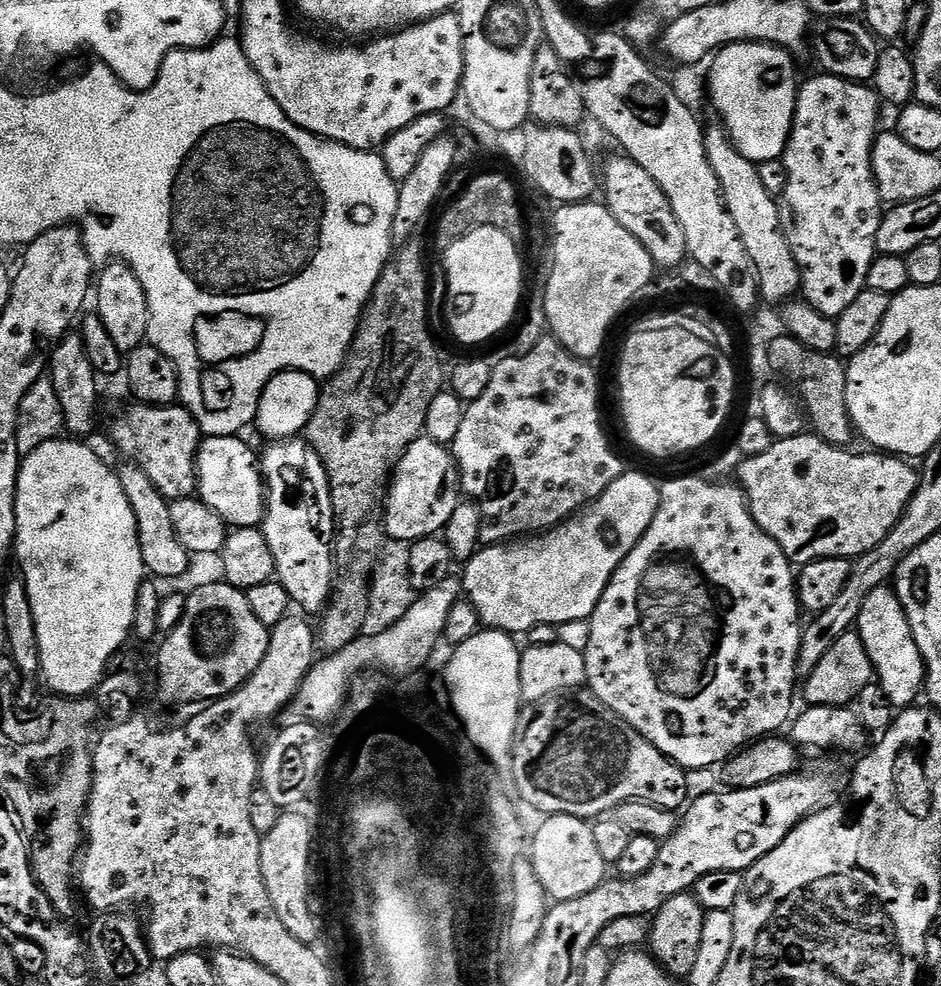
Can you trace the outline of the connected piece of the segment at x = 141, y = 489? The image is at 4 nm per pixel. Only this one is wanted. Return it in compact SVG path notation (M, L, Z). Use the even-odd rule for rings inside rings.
M124 462L121 465L121 468L118 468L118 475L122 482L122 490L126 490L126 498L134 510L134 518L138 526L138 542L142 550L142 562L145 569L151 575L153 572L157 576L155 577L157 581L176 580L179 576L186 575L188 567L194 563L194 560L186 550L186 546L178 542L178 534L174 534L174 526L170 523L169 501L165 500L154 486L154 482L146 478L146 474L137 464Z

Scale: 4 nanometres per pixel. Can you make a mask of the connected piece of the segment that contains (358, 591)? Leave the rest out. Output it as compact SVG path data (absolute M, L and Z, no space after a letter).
M409 242L399 249L389 259L388 265L382 270L378 282L372 291L372 297L368 299L368 306L364 309L364 314L360 318L360 326L356 336L352 339L352 347L344 358L344 364L336 371L333 376L327 377L326 383L321 387L320 397L317 402L317 409L314 410L313 417L310 418L306 429L306 443L316 456L320 459L320 464L324 467L324 472L328 475L328 485L326 491L332 498L332 519L336 521L334 533L334 559L336 561L336 579L332 586L332 599L323 613L320 628L318 624L318 644L321 649L325 648L325 653L331 654L342 650L350 642L354 642L356 637L361 635L363 630L363 619L366 618L368 608L369 587L372 582L373 572L376 561L380 557L382 542L386 537L384 530L384 513L386 511L386 501L388 499L388 485L392 482L392 474L395 472L398 462L406 454L409 446L415 440L421 439L426 422L426 410L430 410L430 402L446 384L446 368L440 365L440 352L436 349L436 344L432 341L432 336L428 333L428 268L424 265L424 256L420 253L420 248L416 242Z

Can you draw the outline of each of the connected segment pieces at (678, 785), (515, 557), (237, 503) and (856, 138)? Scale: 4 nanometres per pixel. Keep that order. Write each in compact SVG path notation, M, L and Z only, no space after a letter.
M573 690L567 694L558 696L547 696L544 700L533 700L525 703L520 711L518 718L518 726L516 737L513 742L512 752L512 771L510 780L516 783L516 788L520 791L520 796L532 808L544 812L540 814L555 814L557 816L576 816L580 820L591 821L593 818L603 817L605 814L611 813L618 806L622 806L631 800L641 800L647 804L653 804L659 808L665 808L671 812L683 809L689 803L688 791L686 790L686 771L680 765L675 764L669 756L663 756L661 752L642 734L638 734L638 730L634 730L623 720L618 718L618 714L614 714L610 710L610 706L602 706L602 702L598 702L598 698L593 692L587 690Z
M628 470L597 500L592 501L587 508L580 509L576 515L569 516L563 524L527 538L481 547L463 565L464 576L462 575L463 591L480 615L481 625L485 629L496 629L509 634L527 634L534 626L559 626L575 620L588 620L620 563L646 534L659 505L660 490L657 481L652 481L644 472Z
M204 436L200 441L200 449L196 455L196 486L199 499L210 506L228 524L229 529L260 528L264 522L266 507L266 481L260 471L260 456L246 441L235 436Z
M829 74L819 75L814 77L813 80L806 81L805 84L803 81L798 88L796 113L792 119L792 133L788 139L788 145L784 147L784 155L782 157L786 166L788 181L786 182L786 190L782 197L782 203L780 204L780 224L784 228L786 238L790 242L790 250L800 267L803 299L807 303L813 304L822 315L835 318L842 314L842 310L846 310L846 306L850 306L850 302L854 302L854 298L858 298L860 292L865 291L868 283L868 271L870 270L872 261L878 255L876 250L876 235L878 234L878 226L880 225L882 215L882 201L880 198L880 187L876 185L874 170L872 169L872 147L876 141L878 129L881 127L879 124L882 101L867 83L846 80L842 77Z

